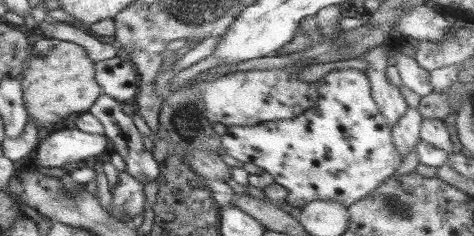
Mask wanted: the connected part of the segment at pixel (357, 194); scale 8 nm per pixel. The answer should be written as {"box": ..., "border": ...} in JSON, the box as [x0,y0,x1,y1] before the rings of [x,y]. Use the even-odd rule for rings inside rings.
{"box":[219,69,400,207],"border":[[[334,69],[317,82],[316,105],[290,121],[264,125],[232,125],[219,137],[226,155],[240,163],[252,163],[288,191],[284,201],[301,207],[314,200],[338,201],[348,207],[366,197],[400,166],[390,130],[371,96],[364,72]]]}

